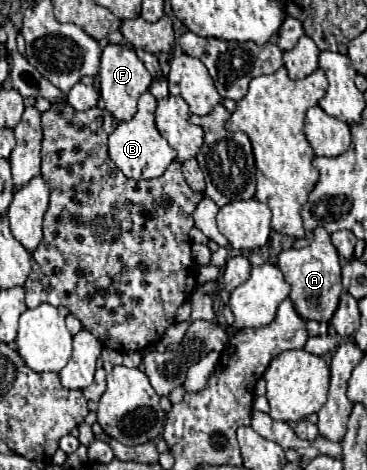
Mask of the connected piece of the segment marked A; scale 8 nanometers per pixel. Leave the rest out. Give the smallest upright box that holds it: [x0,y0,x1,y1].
[277,228,343,322]

